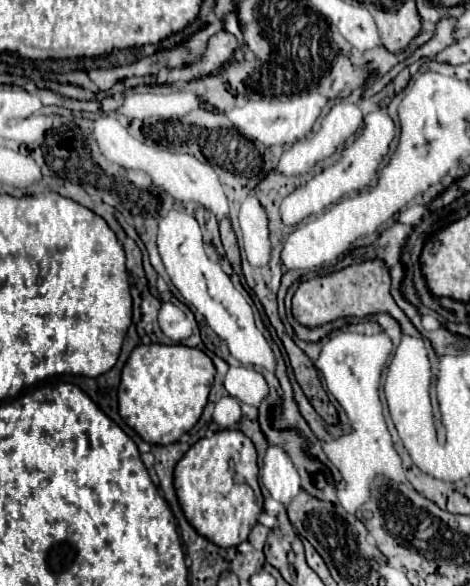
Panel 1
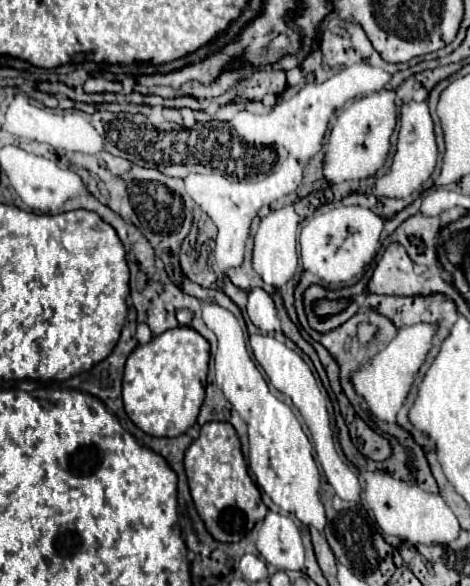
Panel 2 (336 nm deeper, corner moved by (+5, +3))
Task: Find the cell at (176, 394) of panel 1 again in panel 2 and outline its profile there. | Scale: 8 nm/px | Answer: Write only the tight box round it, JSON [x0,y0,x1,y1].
[122,326,210,438]

